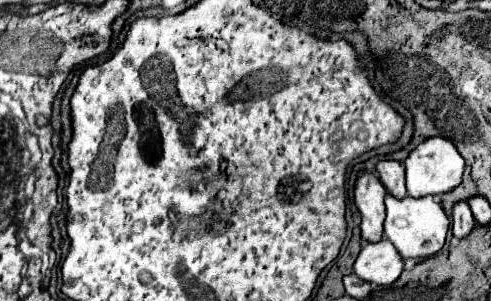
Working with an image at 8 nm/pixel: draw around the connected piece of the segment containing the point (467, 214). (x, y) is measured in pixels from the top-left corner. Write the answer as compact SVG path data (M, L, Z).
M457 202L455 204L455 208L453 208L453 236L455 238L467 238L471 232L473 232L473 228L475 228L475 218L473 218L473 212L471 212L471 208L469 208L469 204L467 202Z

